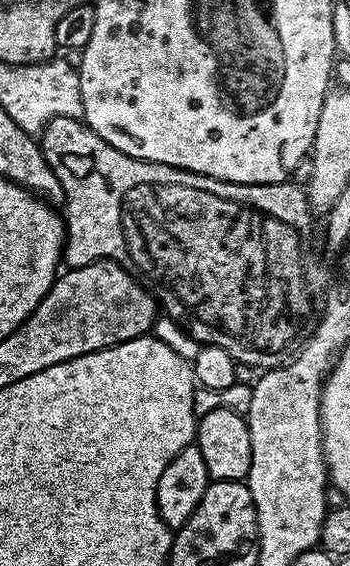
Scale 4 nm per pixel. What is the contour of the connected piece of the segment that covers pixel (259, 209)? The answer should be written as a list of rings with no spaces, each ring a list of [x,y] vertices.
[[[52,118],[40,133],[40,143],[44,158],[52,174],[60,178],[66,195],[67,269],[88,266],[97,260],[114,260],[131,276],[151,280],[146,282],[152,285],[152,295],[161,311],[187,328],[199,345],[220,346],[239,365],[257,370],[277,368],[317,328],[326,306],[330,272],[314,257],[306,241],[312,209],[305,191],[294,182],[237,184],[132,158],[104,142],[81,118]]]

